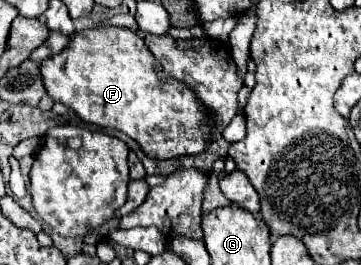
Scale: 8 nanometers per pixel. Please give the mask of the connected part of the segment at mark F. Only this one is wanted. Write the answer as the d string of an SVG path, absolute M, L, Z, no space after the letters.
M99 26L69 36L69 46L59 54L53 54L41 62L41 78L47 90L47 96L53 102L61 102L75 114L91 124L103 128L115 128L137 140L137 144L151 158L175 158L185 154L199 154L209 146L211 118L197 102L195 94L177 82L175 78L163 78L155 56L145 46L143 38L127 28Z

